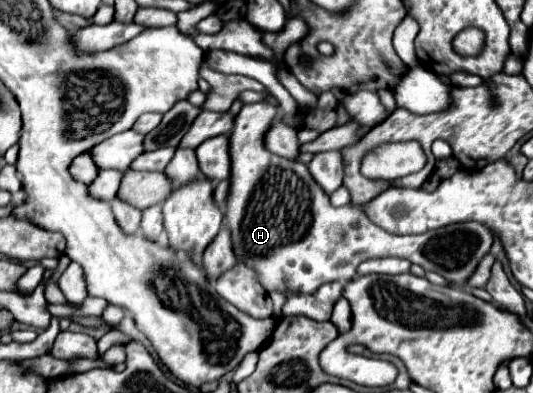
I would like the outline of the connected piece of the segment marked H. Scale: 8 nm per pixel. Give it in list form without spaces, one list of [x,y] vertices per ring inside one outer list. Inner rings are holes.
[[[245,104],[235,116],[229,136],[231,178],[225,200],[225,226],[231,232],[237,262],[251,268],[265,292],[313,294],[327,282],[349,282],[357,266],[369,258],[397,256],[437,272],[453,284],[465,284],[479,260],[489,252],[493,234],[479,222],[463,222],[417,236],[397,236],[367,220],[359,206],[335,208],[315,184],[305,164],[295,164],[263,148],[263,134],[277,118],[271,104]],[[291,200],[299,206],[299,222],[291,232]]]

